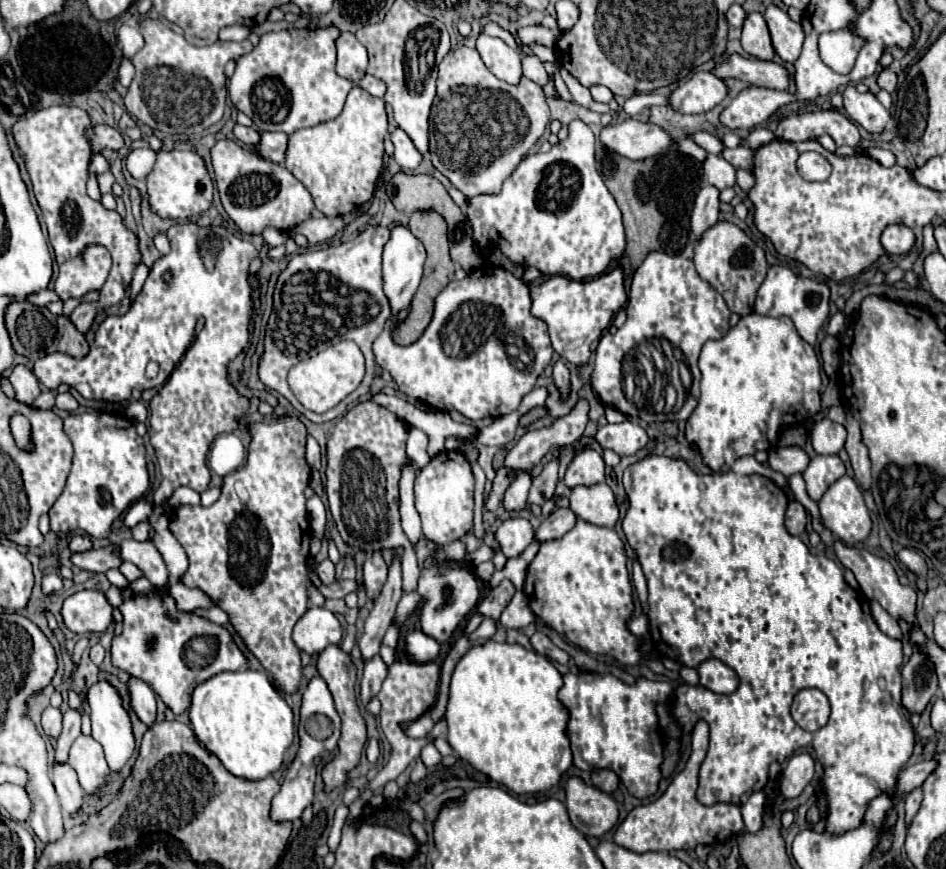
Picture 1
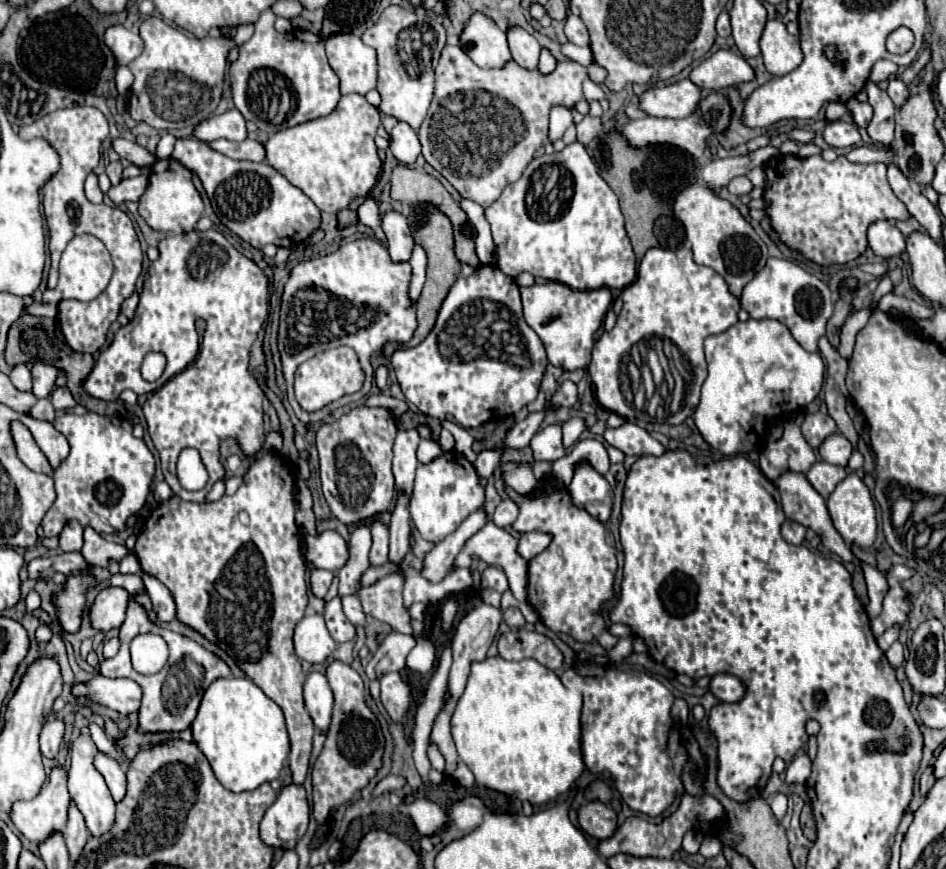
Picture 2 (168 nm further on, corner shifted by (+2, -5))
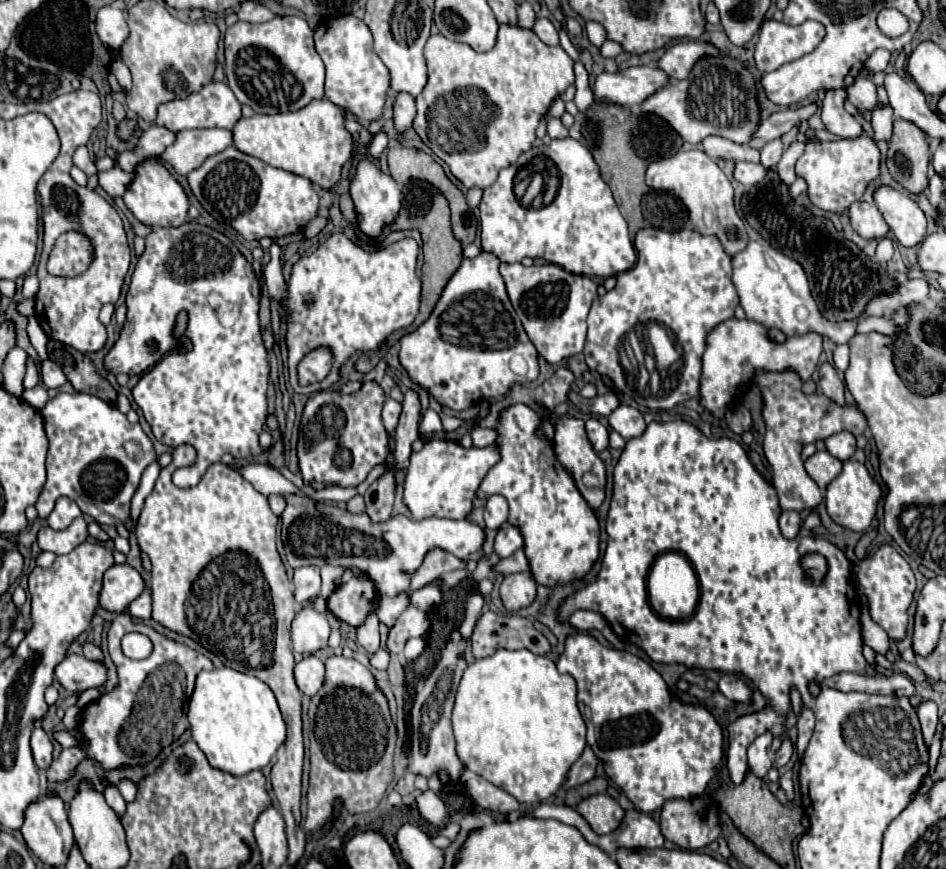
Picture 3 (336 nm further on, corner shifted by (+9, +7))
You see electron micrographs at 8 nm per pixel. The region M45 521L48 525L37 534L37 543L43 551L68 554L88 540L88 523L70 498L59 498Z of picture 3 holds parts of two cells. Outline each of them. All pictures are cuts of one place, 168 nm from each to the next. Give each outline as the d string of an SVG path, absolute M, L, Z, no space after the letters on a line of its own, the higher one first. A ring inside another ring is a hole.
M62 497L56 502L54 510L45 521L48 522L51 530L62 531L66 530L79 516L83 516L83 514L77 504L70 498Z
M79 516L66 530L51 530L47 525L41 528L37 536L37 543L43 551L54 552L56 555L68 554L80 544L87 542L88 523L83 516Z

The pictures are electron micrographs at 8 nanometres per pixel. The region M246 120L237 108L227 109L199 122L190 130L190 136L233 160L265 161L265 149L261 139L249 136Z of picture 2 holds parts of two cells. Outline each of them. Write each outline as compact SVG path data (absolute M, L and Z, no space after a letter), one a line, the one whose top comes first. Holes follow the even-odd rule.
M237 108L227 109L223 114L214 114L199 122L190 130L190 136L200 142L224 139L242 142L248 138L246 120Z
M248 136L242 142L234 142L232 140L212 140L208 142L207 146L214 150L214 152L219 152L219 154L224 154L233 160L248 160L252 162L263 162L265 161L265 149L261 139L252 140L255 138L253 136Z

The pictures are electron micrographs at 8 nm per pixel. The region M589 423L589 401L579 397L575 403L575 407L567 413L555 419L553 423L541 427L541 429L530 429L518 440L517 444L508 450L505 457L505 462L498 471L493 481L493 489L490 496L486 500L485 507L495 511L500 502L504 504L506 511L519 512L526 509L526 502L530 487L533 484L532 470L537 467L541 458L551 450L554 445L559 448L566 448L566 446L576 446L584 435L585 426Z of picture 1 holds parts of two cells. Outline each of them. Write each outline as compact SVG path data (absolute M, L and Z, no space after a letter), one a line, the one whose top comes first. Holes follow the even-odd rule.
M579 397L575 403L575 407L573 407L567 415L555 419L553 423L541 427L541 429L530 429L530 431L522 435L517 444L508 450L505 462L502 467L496 471L497 475L492 484L493 489L486 500L485 507L492 512L498 508L500 502L503 500L504 491L509 487L511 480L509 474L512 472L512 469L533 470L537 467L545 453L547 453L549 449L551 450L554 445L559 448L566 448L566 446L569 445L576 446L581 436L584 435L583 432L585 432L587 423L589 423L589 401L583 399L583 397Z
M512 469L509 487L504 491L502 503L506 511L519 512L526 509L530 487L533 484L532 470Z

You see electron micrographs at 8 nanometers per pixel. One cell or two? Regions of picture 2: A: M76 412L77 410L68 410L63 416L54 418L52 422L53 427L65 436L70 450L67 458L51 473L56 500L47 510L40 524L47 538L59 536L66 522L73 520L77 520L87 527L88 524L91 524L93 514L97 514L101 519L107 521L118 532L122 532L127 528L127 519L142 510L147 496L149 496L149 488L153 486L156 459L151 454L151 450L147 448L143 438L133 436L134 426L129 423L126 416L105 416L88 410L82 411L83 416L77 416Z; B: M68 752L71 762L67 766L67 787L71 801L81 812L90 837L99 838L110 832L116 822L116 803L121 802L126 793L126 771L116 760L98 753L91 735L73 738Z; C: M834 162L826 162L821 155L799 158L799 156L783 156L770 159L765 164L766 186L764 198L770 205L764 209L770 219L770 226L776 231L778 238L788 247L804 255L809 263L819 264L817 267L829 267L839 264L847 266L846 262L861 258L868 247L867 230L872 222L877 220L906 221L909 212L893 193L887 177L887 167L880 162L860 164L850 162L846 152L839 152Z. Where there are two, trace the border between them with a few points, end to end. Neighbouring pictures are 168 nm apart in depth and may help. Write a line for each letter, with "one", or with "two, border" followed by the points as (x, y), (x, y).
A: one
B: two, border (98, 753), (94, 759), (94, 768), (104, 780), (115, 803)
C: one

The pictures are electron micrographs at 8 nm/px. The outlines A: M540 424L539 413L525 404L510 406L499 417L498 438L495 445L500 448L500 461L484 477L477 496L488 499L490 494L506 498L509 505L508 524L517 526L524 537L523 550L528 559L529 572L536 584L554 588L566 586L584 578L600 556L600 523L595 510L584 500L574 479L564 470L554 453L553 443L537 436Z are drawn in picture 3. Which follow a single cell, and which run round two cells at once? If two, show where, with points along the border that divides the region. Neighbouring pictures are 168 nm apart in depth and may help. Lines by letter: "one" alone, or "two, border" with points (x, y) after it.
A: one

